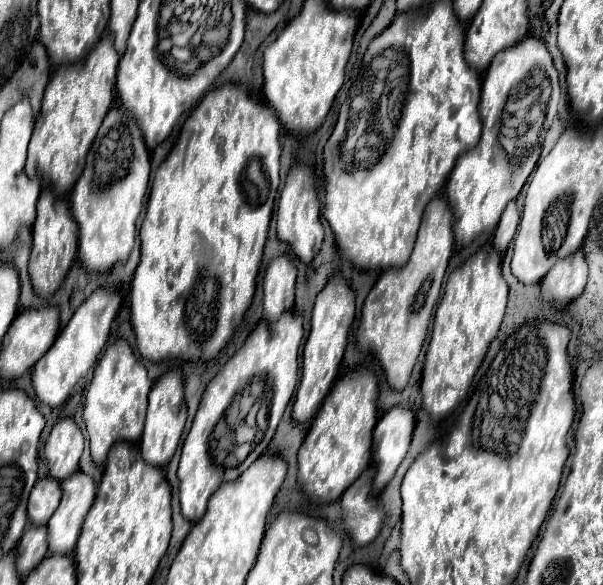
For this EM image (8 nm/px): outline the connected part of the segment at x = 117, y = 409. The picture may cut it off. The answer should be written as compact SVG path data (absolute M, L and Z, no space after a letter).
M124 339L112 343L98 361L84 399L84 421L90 439L90 455L94 463L102 465L106 461L108 449L116 441L136 443L140 439L150 389L152 381L146 375L146 367L134 357L128 343Z

